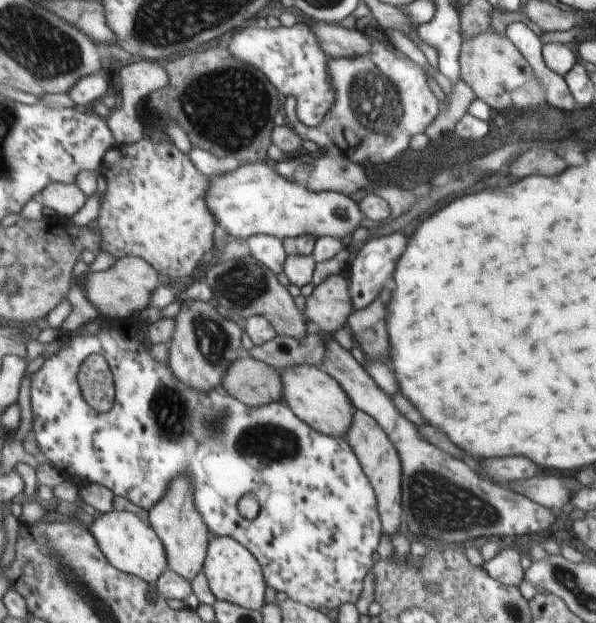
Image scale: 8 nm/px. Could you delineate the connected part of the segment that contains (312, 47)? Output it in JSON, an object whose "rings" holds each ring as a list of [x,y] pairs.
{"rings":[[[297,21],[293,27],[281,25],[279,28],[268,26],[266,29],[256,24],[248,25],[236,32],[230,44],[234,57],[252,63],[288,98],[297,99],[297,115],[308,127],[320,126],[337,101],[337,88],[334,87],[333,73],[330,72],[333,58],[322,51],[316,35],[308,29],[312,22]]]}

